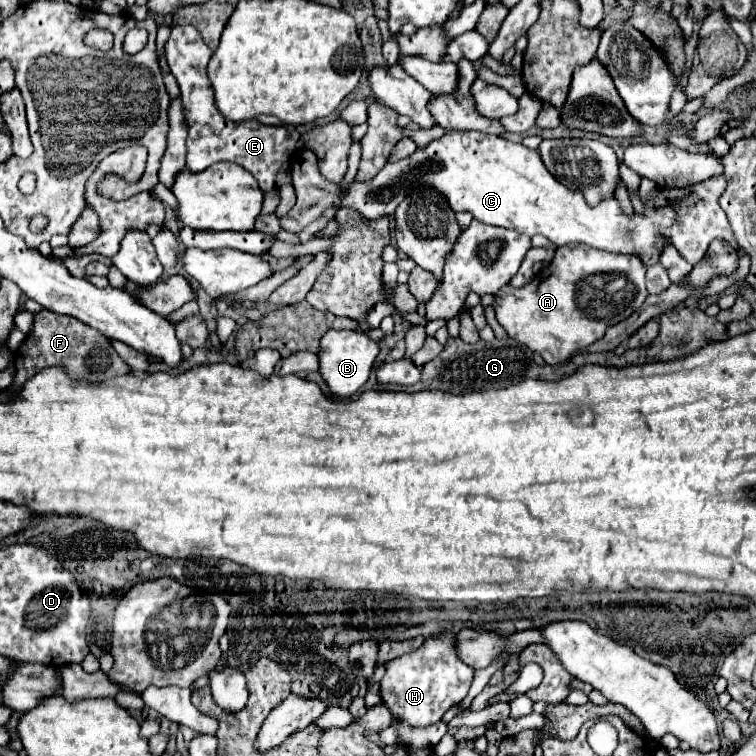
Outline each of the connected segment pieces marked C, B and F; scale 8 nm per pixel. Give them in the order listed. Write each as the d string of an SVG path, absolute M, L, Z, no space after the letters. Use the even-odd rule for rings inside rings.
M447 132L441 140L417 148L411 158L385 164L371 182L353 182L345 198L341 198L339 186L329 186L329 182L321 178L317 156L307 148L297 152L295 160L291 160L291 176L297 192L297 204L289 214L279 218L279 224L281 230L295 234L299 234L307 224L317 220L339 200L343 206L359 210L369 220L393 214L405 194L419 186L421 178L421 184L441 190L455 212L469 212L479 222L509 228L519 234L541 234L555 246L585 244L613 254L633 254L639 256L645 266L657 264L665 246L675 246L677 252L691 264L697 264L705 256L705 250L713 240L723 240L733 250L741 250L733 238L725 212L719 206L719 198L727 188L727 180L721 174L685 188L655 184L645 200L645 212L633 212L627 216L615 194L603 198L597 206L589 206L579 192L569 190L549 174L537 150L525 148L519 142L477 132Z
M329 330L321 338L319 372L335 396L349 398L369 380L377 354L379 354L379 344L373 342L367 334L359 330L353 330L353 332L351 330Z
M39 310L33 314L33 330L27 334L23 344L13 356L15 364L15 378L13 384L7 388L11 394L19 392L23 384L37 374L37 370L49 368L49 366L61 366L69 378L73 380L85 380L85 382L105 382L113 376L129 374L129 366L117 356L117 352L111 348L111 342L91 326L85 326L83 322L77 322L69 316L57 316L51 310Z

